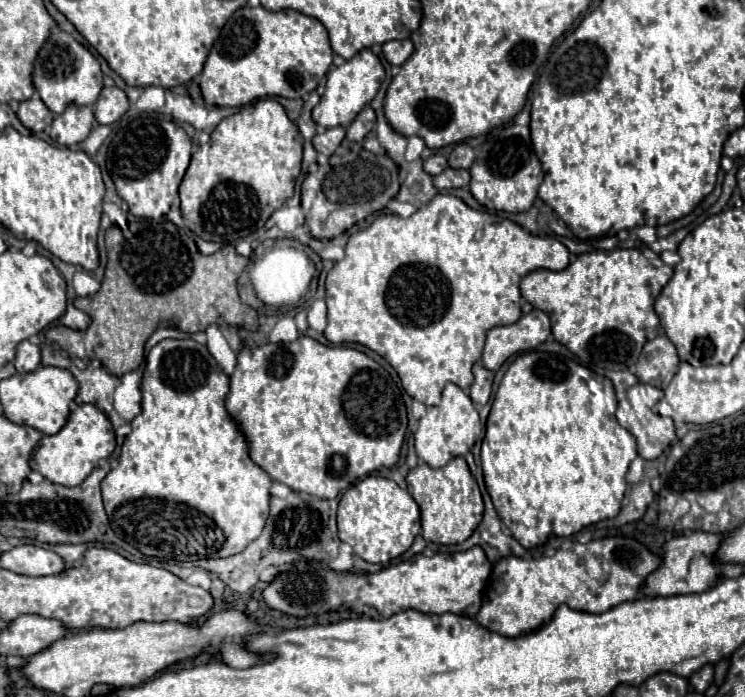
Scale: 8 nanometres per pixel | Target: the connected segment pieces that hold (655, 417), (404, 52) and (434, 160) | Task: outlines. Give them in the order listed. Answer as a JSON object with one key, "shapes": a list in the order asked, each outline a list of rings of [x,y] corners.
{"shapes":[[[[637,384],[633,388],[627,390],[627,398],[619,402],[619,408],[617,408],[617,420],[619,424],[629,430],[635,440],[637,440],[637,452],[641,458],[645,460],[655,460],[663,454],[663,450],[675,440],[675,426],[673,426],[673,420],[669,418],[663,418],[659,414],[653,412],[653,406],[661,400],[663,392],[659,388],[653,388],[653,386],[647,386],[647,384]]],[[[407,38],[407,40],[391,40],[387,44],[383,44],[383,54],[387,58],[389,64],[395,64],[395,66],[401,66],[413,52],[413,42]]],[[[433,154],[433,156],[429,156],[429,158],[425,160],[423,168],[425,168],[425,172],[429,172],[431,176],[437,176],[437,174],[441,174],[441,172],[447,168],[447,158],[441,156],[441,154]]]]}

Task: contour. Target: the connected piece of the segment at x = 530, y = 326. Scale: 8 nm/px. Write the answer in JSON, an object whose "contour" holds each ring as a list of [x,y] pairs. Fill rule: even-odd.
{"contour":[[[533,310],[521,316],[515,324],[497,326],[487,332],[483,350],[483,366],[497,372],[501,364],[521,350],[533,350],[551,334],[549,316],[543,310]]]}

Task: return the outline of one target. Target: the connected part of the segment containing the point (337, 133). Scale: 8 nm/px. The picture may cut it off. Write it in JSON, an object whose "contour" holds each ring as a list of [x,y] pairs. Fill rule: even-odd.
{"contour":[[[341,126],[325,128],[325,130],[321,130],[321,132],[315,134],[313,146],[315,146],[317,152],[321,152],[325,156],[331,156],[337,150],[337,146],[341,144],[343,138],[345,138],[345,128],[341,128]]]}

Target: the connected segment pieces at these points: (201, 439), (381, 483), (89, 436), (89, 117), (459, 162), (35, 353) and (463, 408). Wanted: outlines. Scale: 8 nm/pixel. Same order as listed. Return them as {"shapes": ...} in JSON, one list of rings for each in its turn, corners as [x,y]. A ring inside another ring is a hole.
{"shapes":[[[[191,338],[185,340],[161,340],[147,356],[145,372],[143,372],[143,382],[141,382],[141,392],[143,392],[143,402],[141,402],[141,414],[131,420],[131,434],[125,438],[121,446],[121,456],[119,456],[119,466],[111,470],[105,480],[101,482],[101,492],[103,492],[103,502],[105,502],[105,512],[109,516],[113,532],[129,542],[133,548],[143,552],[145,556],[153,556],[159,560],[177,560],[177,562],[193,562],[199,558],[227,558],[243,552],[249,542],[253,542],[261,530],[265,528],[265,520],[269,516],[269,498],[271,498],[271,484],[273,480],[265,470],[261,470],[249,456],[249,442],[233,416],[225,408],[225,394],[229,392],[229,376],[223,374],[215,358],[209,354],[207,346],[197,344]]],[[[367,476],[341,496],[337,510],[337,527],[341,542],[347,542],[359,558],[373,564],[387,564],[389,560],[409,550],[415,536],[419,534],[419,506],[411,498],[411,494],[399,488],[393,480]]],[[[81,404],[75,412],[71,412],[67,424],[57,434],[43,436],[39,448],[33,454],[31,468],[53,484],[79,486],[91,474],[91,470],[97,468],[99,460],[111,456],[115,446],[115,432],[109,418],[97,406]]],[[[73,104],[63,114],[55,116],[49,134],[53,140],[57,140],[63,146],[75,146],[89,136],[93,122],[95,122],[95,116],[89,106]]],[[[457,144],[455,150],[449,156],[449,166],[451,168],[469,168],[475,160],[475,152],[469,144]]],[[[29,340],[21,342],[17,346],[17,356],[13,360],[15,368],[19,374],[27,374],[27,372],[33,372],[39,364],[41,364],[41,348],[31,344]]],[[[447,384],[443,390],[443,400],[435,408],[427,408],[427,414],[419,420],[419,428],[415,432],[415,450],[421,460],[425,460],[431,468],[441,468],[449,460],[457,456],[465,456],[479,434],[484,430],[484,426],[479,420],[479,414],[465,394],[457,384]]]]}

